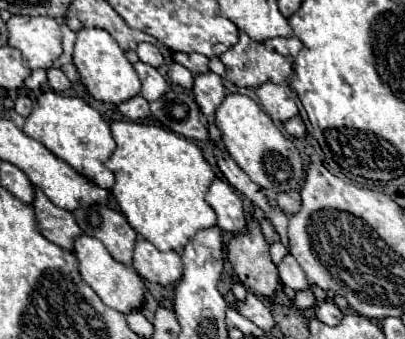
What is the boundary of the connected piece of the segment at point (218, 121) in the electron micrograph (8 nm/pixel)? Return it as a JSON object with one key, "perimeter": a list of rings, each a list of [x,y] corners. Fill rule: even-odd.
{"perimeter":[[[227,94],[215,110],[213,122],[221,132],[221,140],[229,156],[255,184],[261,188],[279,188],[279,192],[289,192],[303,184],[303,166],[295,144],[279,132],[273,120],[249,96]]]}

